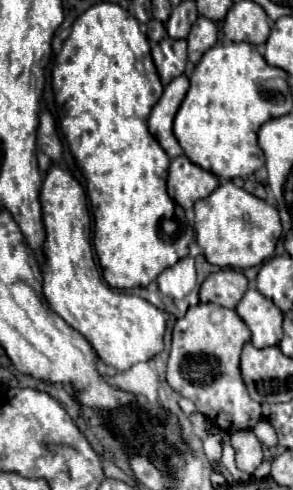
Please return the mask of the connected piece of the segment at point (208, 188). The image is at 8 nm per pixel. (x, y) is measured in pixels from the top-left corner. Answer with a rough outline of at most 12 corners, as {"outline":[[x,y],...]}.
{"outline":[[171,160],[167,192],[184,209],[208,197],[218,177]]}

